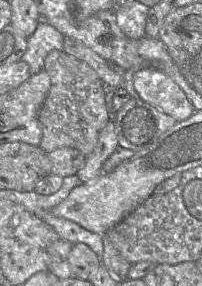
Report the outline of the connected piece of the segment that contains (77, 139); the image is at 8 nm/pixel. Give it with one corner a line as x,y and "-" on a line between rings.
64,50
51,51
44,70
50,77
50,89
38,114
42,129
39,147
47,153
70,147
88,156
98,142
100,131
111,121
105,102
107,87
93,68

